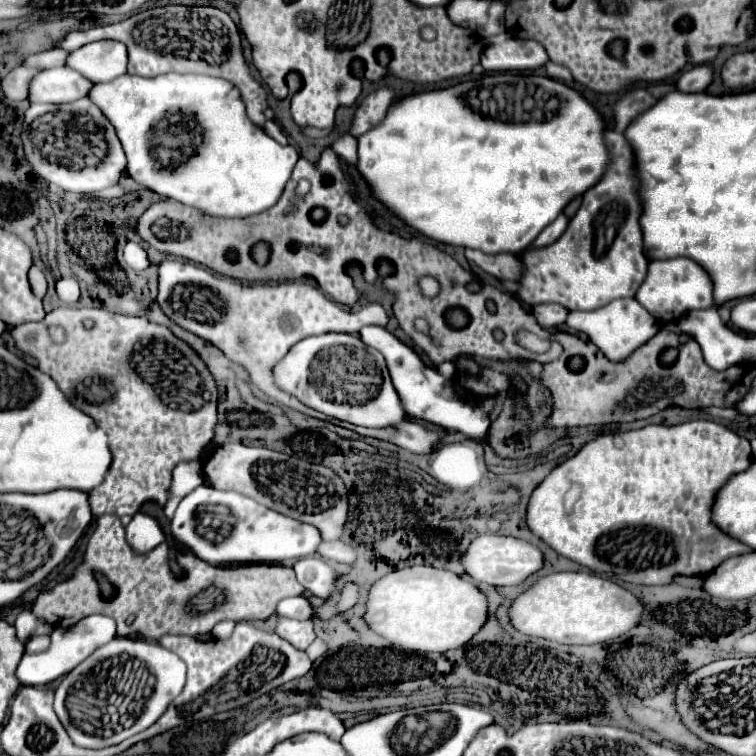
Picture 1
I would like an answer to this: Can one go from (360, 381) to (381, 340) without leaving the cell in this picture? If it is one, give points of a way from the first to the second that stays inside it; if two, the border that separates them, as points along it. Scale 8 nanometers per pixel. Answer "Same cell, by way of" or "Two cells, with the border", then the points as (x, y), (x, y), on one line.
Two cells, with the border (358, 334), (368, 346), (375, 348), (384, 357), (392, 384), (399, 394), (400, 402), (403, 403), (404, 412), (406, 412), (408, 418)

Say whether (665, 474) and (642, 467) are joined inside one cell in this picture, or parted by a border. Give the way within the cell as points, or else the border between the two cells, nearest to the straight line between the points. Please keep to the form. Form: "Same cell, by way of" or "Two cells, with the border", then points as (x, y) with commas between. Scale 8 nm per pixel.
Same cell, by way of (664, 467), (657, 475)

